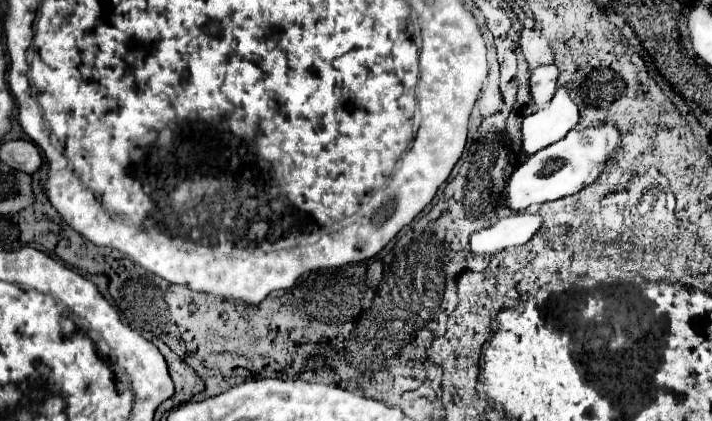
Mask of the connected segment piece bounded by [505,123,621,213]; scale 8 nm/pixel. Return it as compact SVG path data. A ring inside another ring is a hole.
M599 123L583 129L571 129L561 141L537 151L521 163L507 183L507 205L515 213L527 213L541 203L555 201L581 191L603 173L607 159L619 149L621 131L613 123Z

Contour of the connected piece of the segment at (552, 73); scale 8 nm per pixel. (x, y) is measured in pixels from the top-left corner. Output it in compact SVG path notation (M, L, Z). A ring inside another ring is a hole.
M555 63L541 65L531 73L531 95L537 105L553 99L557 91L557 79L559 79L559 69Z

